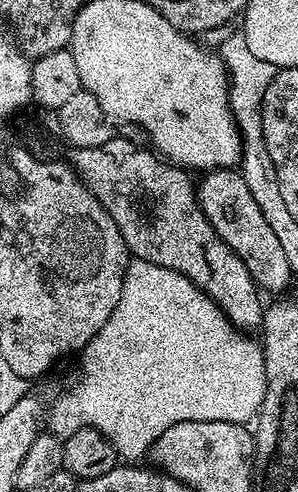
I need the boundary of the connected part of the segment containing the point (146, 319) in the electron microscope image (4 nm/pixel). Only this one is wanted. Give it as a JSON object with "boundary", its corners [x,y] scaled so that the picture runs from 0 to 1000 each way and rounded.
{"boundary":[[[463,526],[430,528],[419,567],[406,583],[406,608],[393,608],[393,624],[379,624],[379,640],[366,640],[366,657],[352,657],[352,665],[339,665],[339,673],[326,673],[315,689],[272,713],[279,736],[265,742],[265,768],[255,770],[252,783],[232,785],[174,823],[164,823],[164,837],[151,848],[154,870],[201,890],[245,884],[245,876],[262,872],[319,872],[342,888],[366,892],[366,900],[379,900],[389,923],[416,939],[453,941],[497,927],[510,900],[554,874],[581,868],[581,860],[621,860],[624,856],[839,858],[866,841],[876,819],[896,801],[883,711],[859,687],[852,693],[842,685],[852,683],[792,669],[728,624],[728,616],[715,608],[701,608],[701,600],[674,593],[621,559],[607,559],[567,543],[527,543],[527,535]]]}

